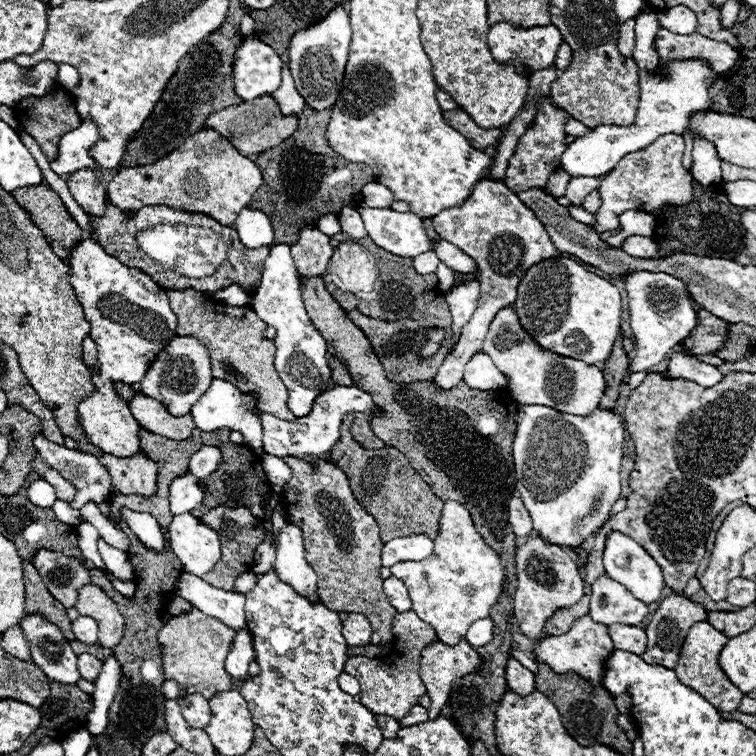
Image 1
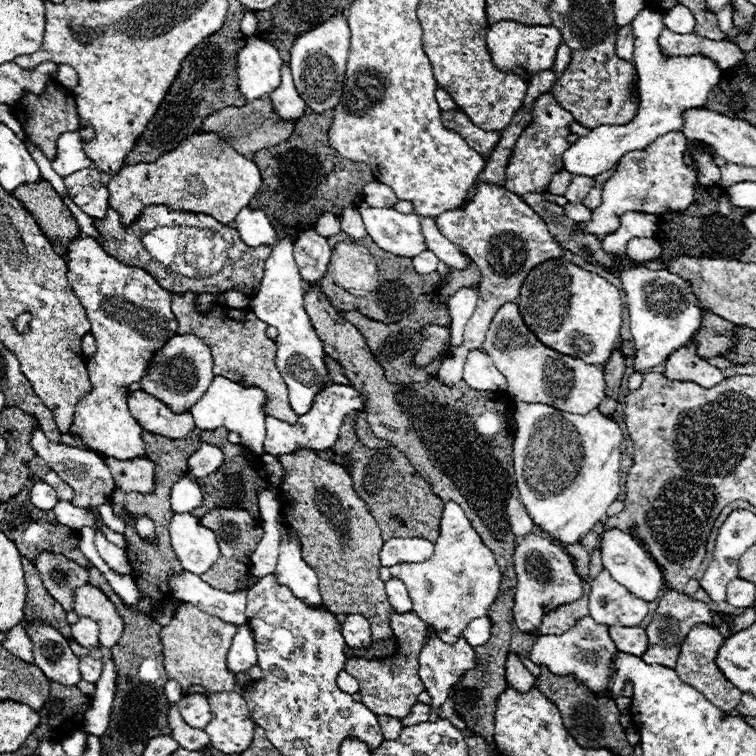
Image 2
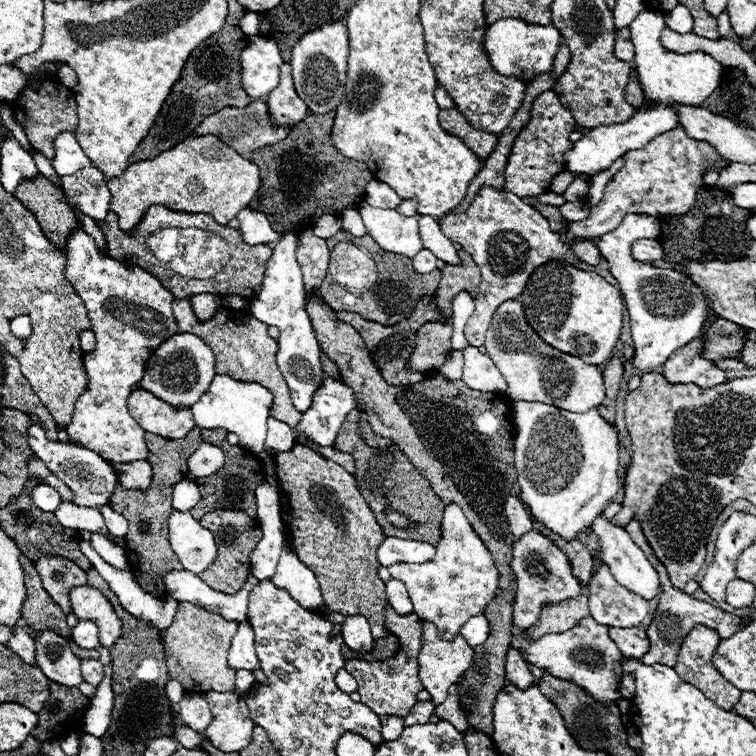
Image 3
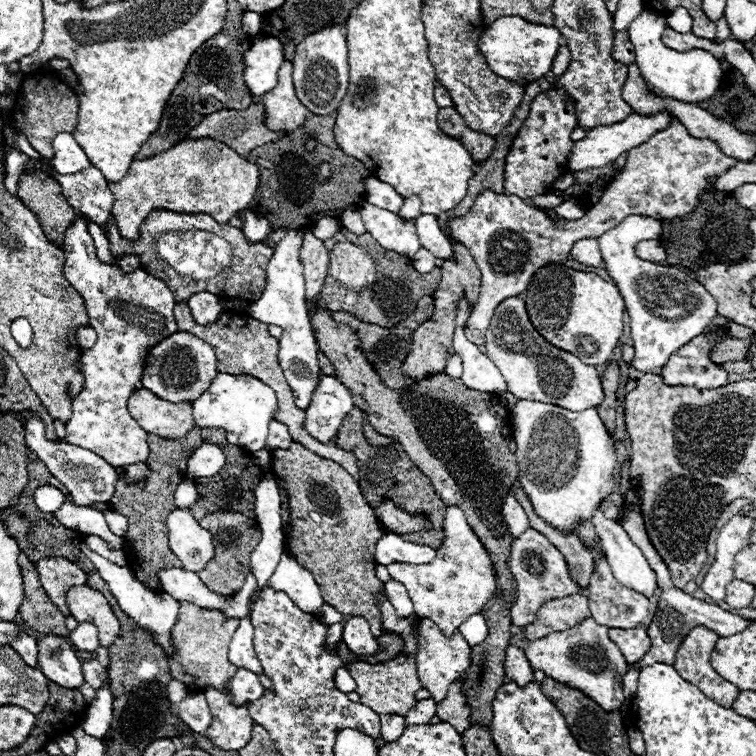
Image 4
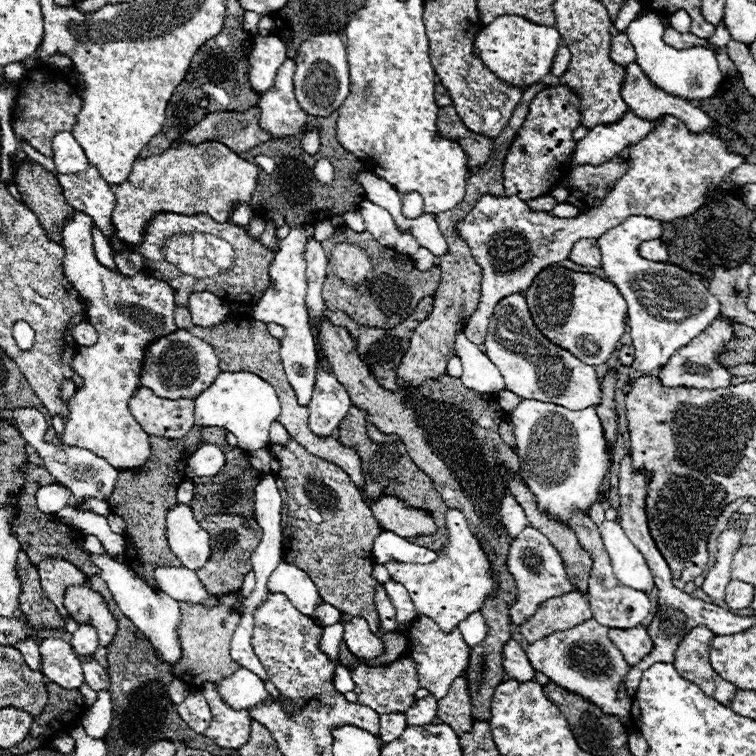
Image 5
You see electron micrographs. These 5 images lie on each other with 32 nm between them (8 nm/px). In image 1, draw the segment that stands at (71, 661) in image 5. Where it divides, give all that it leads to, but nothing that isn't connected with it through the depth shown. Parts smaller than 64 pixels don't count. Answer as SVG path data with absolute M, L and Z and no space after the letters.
M26 614L18 626L22 628L28 644L32 662L52 680L60 684L76 684L80 678L70 642L62 636L60 628L46 620L42 614Z

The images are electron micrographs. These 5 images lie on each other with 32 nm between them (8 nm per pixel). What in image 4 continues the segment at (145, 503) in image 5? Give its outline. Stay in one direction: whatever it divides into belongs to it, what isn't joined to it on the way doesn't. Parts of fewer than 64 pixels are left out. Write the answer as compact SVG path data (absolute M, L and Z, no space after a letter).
M194 426L194 430L190 430L190 434L186 434L180 440L168 440L168 438L148 434L150 456L146 462L150 464L150 478L148 478L146 486L127 486L124 474L120 474L114 496L108 500L108 506L114 512L128 518L128 532L124 536L128 566L134 570L138 580L152 592L162 592L162 586L158 582L158 570L182 568L182 562L174 556L174 552L168 546L166 518L174 510L176 486L188 476L186 460L200 444L202 444L202 438L200 438L198 426Z

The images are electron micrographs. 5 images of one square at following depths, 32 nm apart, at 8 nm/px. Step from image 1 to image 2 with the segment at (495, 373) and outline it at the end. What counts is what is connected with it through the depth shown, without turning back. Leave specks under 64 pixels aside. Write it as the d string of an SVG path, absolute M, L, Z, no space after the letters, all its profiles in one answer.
M480 350L470 352L470 358L466 360L464 382L474 390L504 390L506 386L502 372L494 366L490 356Z

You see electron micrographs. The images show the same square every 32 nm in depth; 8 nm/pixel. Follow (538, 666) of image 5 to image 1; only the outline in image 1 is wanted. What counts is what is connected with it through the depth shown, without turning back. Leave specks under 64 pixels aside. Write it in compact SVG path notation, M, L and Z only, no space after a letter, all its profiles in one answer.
M586 614L586 616L578 618L566 634L550 636L550 638L538 642L532 654L534 654L534 660L546 662L550 668L558 670L558 674L562 674L566 670L578 670L578 674L586 674L586 678L590 678L590 682L602 682L602 662L606 660L606 656L610 654L612 648L614 648L614 644L608 636L608 628L594 622L590 618L590 614Z

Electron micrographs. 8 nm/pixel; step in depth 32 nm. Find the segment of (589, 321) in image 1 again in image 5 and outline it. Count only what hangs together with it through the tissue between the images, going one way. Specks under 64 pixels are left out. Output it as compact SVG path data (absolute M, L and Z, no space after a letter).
M548 266L528 286L524 298L536 328L552 344L562 346L586 364L604 364L624 334L624 316L628 312L626 302L612 282L596 274Z

